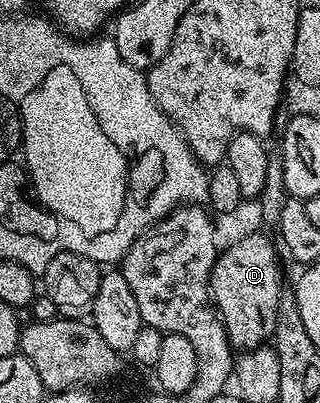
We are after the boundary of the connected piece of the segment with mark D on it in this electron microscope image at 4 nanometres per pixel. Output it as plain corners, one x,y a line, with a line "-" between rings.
246,234
243,238
236,239
227,250
225,247
219,253
218,259
214,261
210,277
210,300
218,309
218,315
222,318
228,340
235,351
255,350
257,346
273,339
278,304
284,297
282,262
278,259
279,247
275,246
262,234

